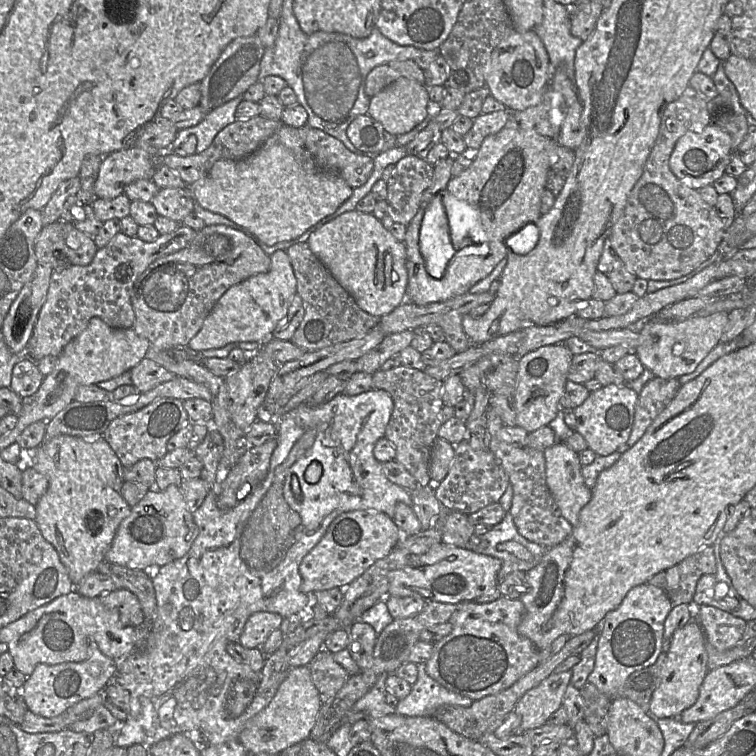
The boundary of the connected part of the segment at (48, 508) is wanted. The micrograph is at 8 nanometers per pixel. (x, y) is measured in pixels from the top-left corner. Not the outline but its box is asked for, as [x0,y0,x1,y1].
[34,435,131,586]

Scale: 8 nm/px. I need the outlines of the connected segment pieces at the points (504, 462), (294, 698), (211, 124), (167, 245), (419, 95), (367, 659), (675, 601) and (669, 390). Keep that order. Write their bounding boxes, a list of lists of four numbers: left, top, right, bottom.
[[485,407,572,548],[239,666,321,755],[165,95,244,154],[26,224,196,361],[368,77,433,136],[347,621,378,671],[665,546,716,605],[616,377,679,454]]

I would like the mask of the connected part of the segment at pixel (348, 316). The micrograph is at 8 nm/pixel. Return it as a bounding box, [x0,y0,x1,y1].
[289,242,380,352]

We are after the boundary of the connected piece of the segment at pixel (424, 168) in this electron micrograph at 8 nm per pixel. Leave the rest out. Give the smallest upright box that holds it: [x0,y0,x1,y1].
[387,155,434,226]

